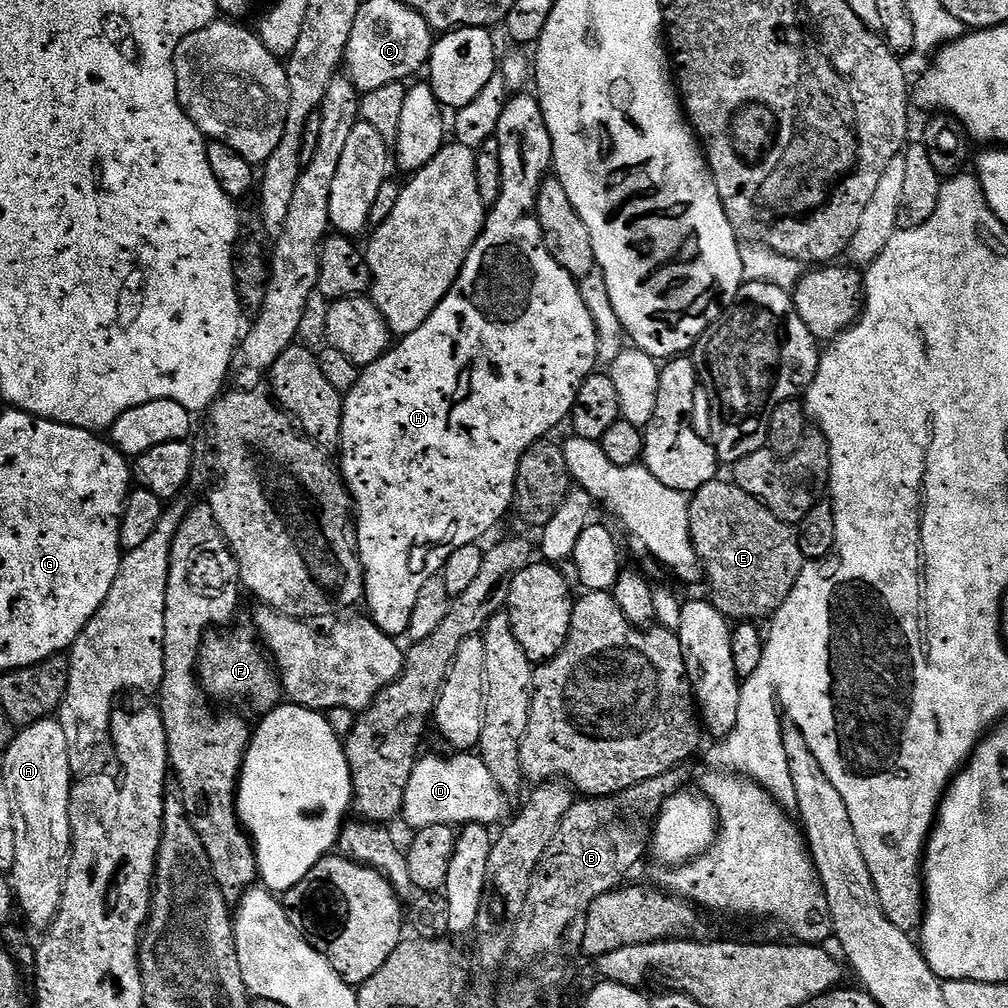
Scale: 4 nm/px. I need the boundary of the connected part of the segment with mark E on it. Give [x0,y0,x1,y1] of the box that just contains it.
[689,480,806,622]

